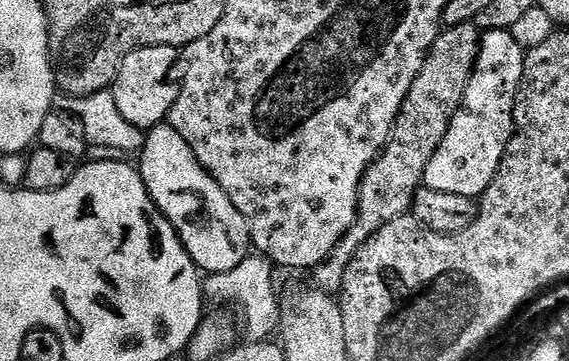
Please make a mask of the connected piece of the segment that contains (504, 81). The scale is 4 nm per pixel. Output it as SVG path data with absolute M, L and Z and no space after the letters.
M510 30L488 31L482 35L478 60L470 73L462 107L452 117L448 133L444 133L444 141L440 141L440 149L436 149L432 161L428 161L428 169L422 178L425 186L440 189L440 193L460 193L477 200L488 189L488 185L492 185L492 181L498 176L510 138L514 136L514 98L518 96L518 87L522 83L525 60L526 52L520 45L516 45L516 37L512 37Z

